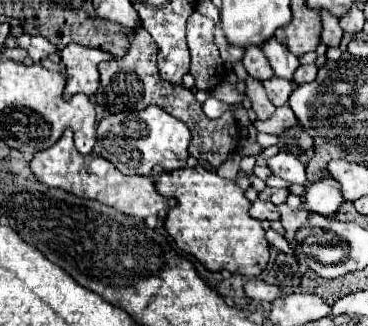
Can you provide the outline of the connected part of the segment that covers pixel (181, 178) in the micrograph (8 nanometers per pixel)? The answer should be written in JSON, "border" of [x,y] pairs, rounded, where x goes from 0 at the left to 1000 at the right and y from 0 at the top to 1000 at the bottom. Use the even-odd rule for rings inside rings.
{"border":[[[546,506],[465,531],[432,525],[416,531],[416,555],[432,592],[481,610],[481,635],[459,641],[448,702],[492,770],[535,788],[579,837],[617,825],[666,850],[698,850],[726,819],[731,745],[720,733],[720,702],[709,678],[677,660],[682,623],[639,555],[606,549]]]}

